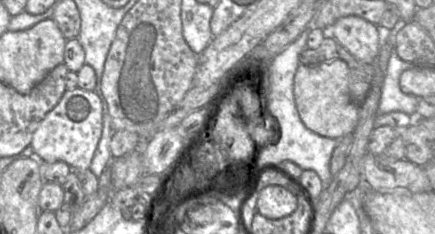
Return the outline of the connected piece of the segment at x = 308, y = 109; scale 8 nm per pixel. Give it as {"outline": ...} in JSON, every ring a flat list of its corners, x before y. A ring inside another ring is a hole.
{"outline":[[341,59,310,66,300,64,294,77,294,99,301,121,318,135,340,140,357,126,359,105,350,95,349,68]]}

